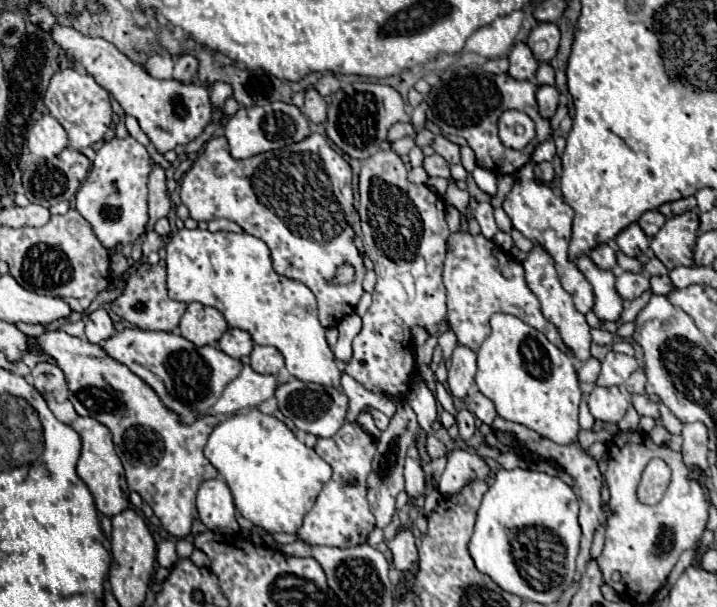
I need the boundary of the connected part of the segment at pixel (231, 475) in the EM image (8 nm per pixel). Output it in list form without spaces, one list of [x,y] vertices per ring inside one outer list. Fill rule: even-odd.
[[[258,409],[218,423],[204,447],[204,455],[228,483],[242,517],[270,533],[296,533],[322,485],[332,475],[330,465],[314,449],[298,441],[276,417],[264,415]]]

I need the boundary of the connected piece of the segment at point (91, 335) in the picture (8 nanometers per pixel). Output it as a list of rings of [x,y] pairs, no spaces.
[[[104,307],[88,313],[88,319],[86,319],[86,337],[88,337],[90,343],[100,343],[106,337],[110,337],[114,331],[116,329],[112,325],[112,319],[110,319],[110,315],[108,315],[108,311]]]

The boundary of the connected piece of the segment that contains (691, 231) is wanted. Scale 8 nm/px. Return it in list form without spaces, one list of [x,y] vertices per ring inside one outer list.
[[[686,211],[682,215],[666,219],[662,229],[652,237],[654,255],[668,267],[674,269],[678,265],[692,267],[692,253],[696,245],[696,229],[700,227],[698,213]]]

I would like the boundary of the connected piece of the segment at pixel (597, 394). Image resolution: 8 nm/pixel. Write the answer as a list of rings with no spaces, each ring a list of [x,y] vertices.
[[[596,385],[588,397],[588,405],[596,419],[602,419],[604,423],[618,423],[624,417],[630,401],[618,387]]]

